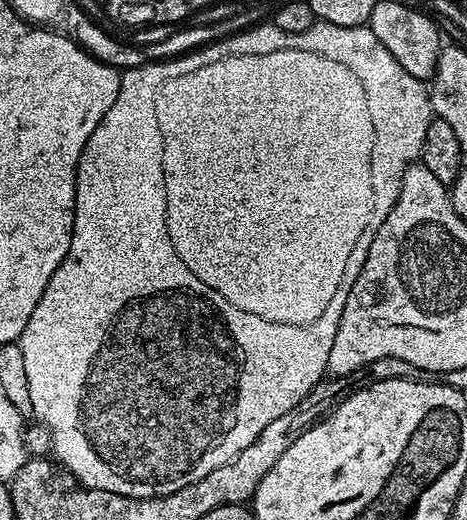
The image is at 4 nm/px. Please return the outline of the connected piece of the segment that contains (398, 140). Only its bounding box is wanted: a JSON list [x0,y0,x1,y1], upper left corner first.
[18,20,434,498]

